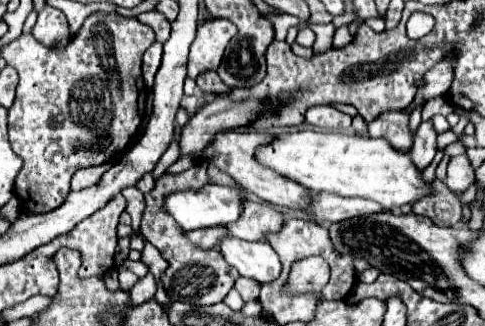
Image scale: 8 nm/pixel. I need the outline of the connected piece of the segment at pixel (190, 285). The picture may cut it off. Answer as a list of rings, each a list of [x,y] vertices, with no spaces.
[[[200,161],[184,173],[164,173],[156,181],[156,187],[150,193],[146,193],[146,211],[144,211],[142,227],[140,227],[144,239],[150,241],[162,253],[162,257],[168,261],[168,269],[162,275],[162,285],[164,285],[166,293],[170,295],[170,299],[172,301],[186,301],[192,305],[220,303],[226,297],[226,293],[232,289],[234,281],[240,277],[240,273],[232,265],[228,265],[216,249],[204,251],[204,249],[198,249],[196,245],[192,245],[182,235],[182,229],[174,223],[174,219],[170,215],[166,215],[162,209],[162,199],[168,193],[180,191],[180,189],[198,189],[198,187],[206,185],[208,183],[206,167],[208,167],[208,163]]]

